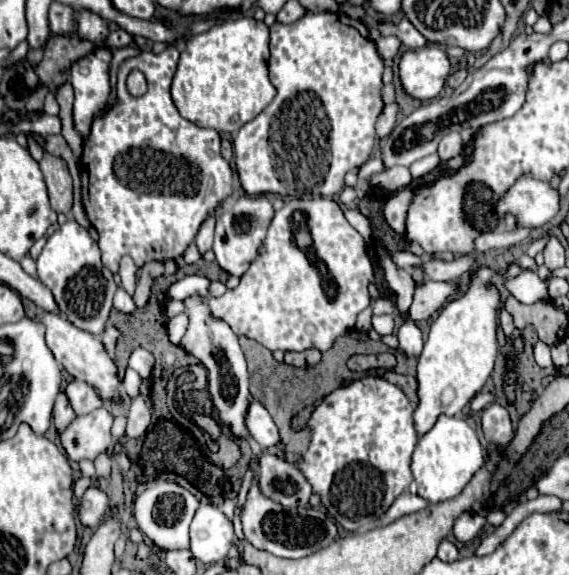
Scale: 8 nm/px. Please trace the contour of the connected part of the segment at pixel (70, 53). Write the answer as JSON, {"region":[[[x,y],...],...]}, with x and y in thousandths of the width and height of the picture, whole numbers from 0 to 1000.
{"region":[[[91,63],[77,80],[74,108],[63,115],[70,143],[95,157],[109,143],[116,143],[116,129],[109,122],[127,115],[130,104],[158,94],[165,80],[169,80],[165,73],[141,70],[130,63]]]}

